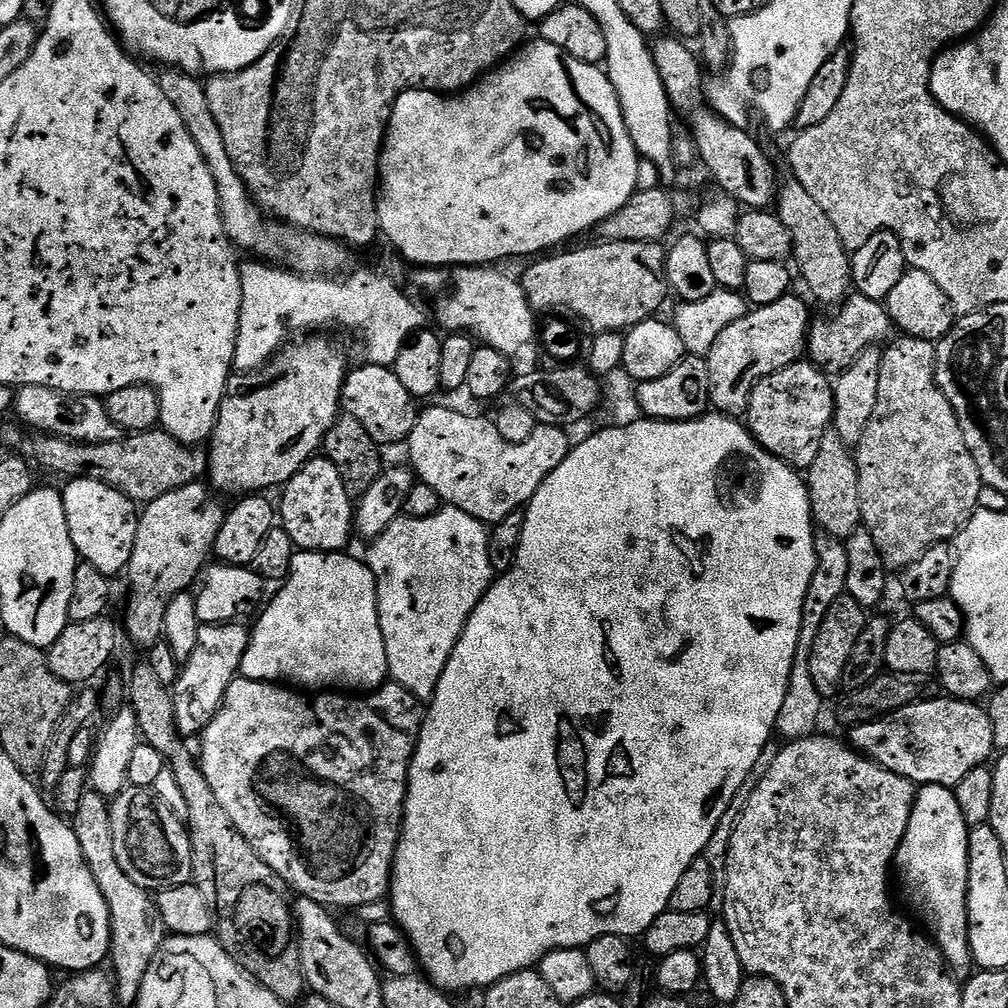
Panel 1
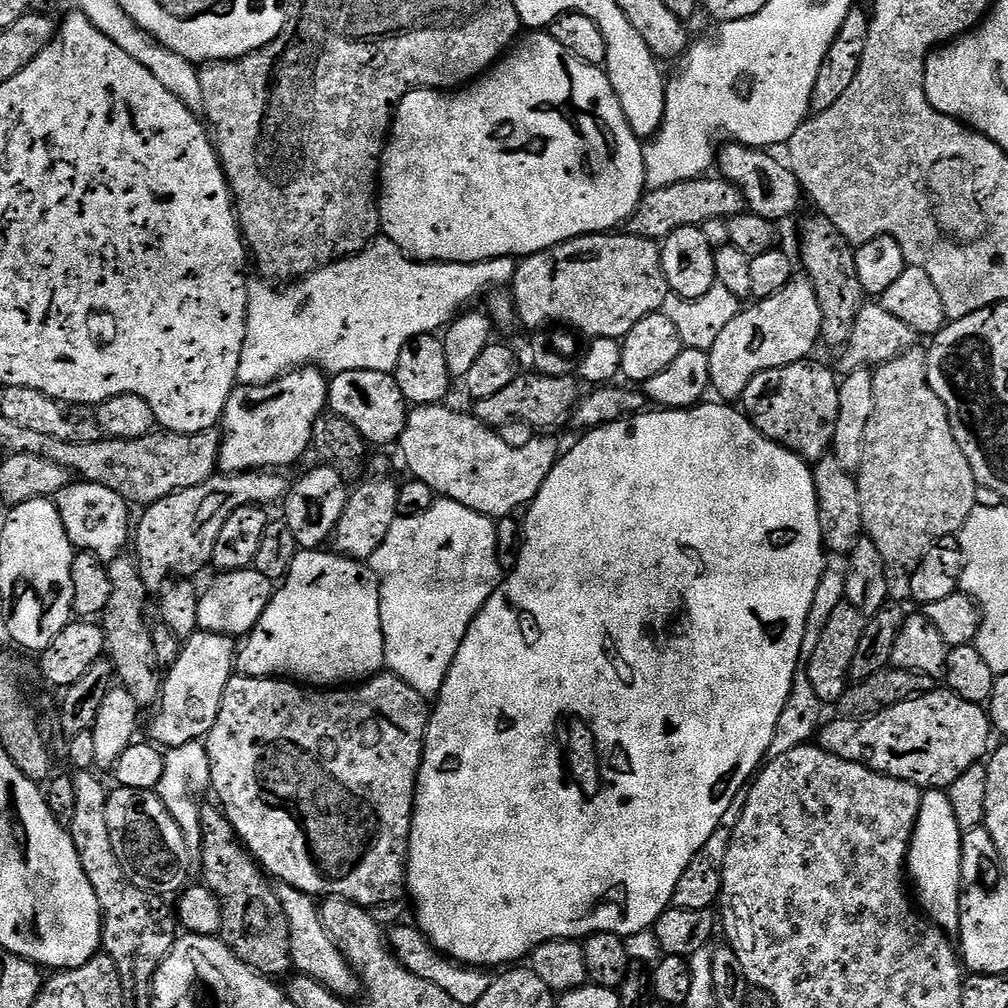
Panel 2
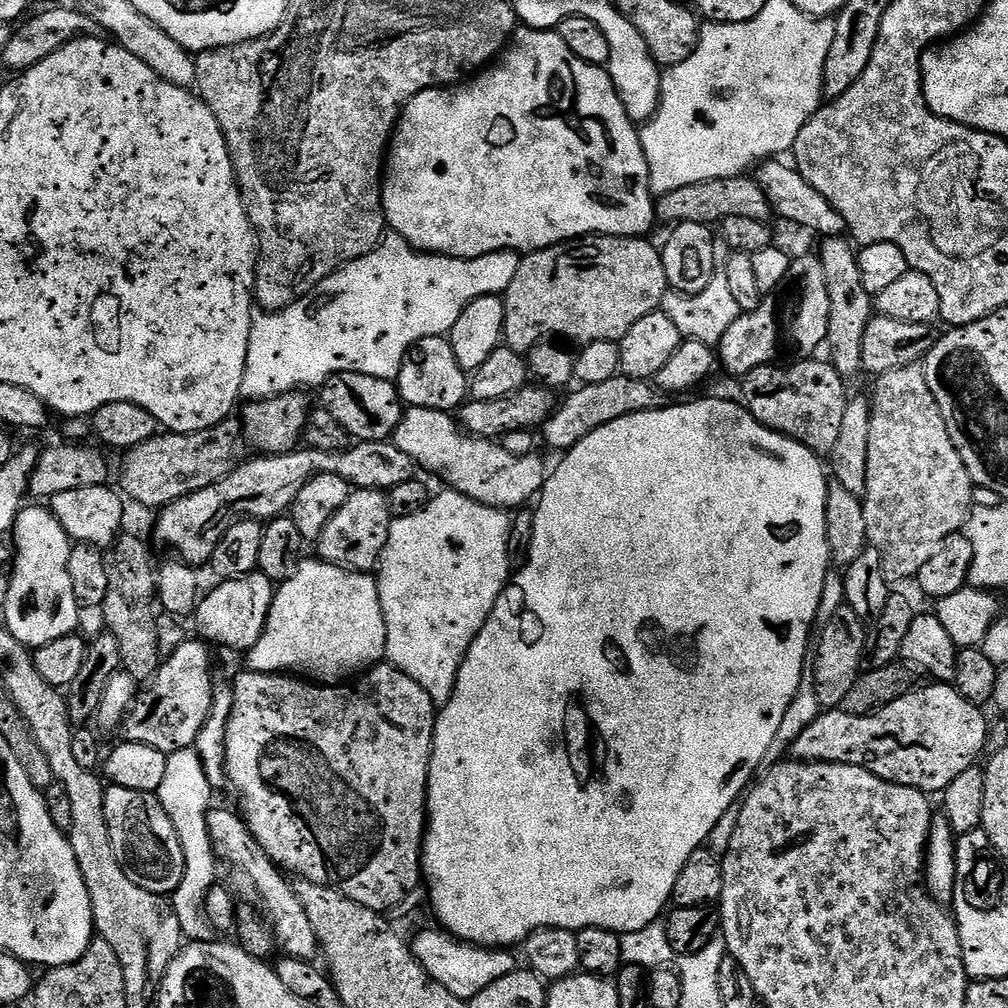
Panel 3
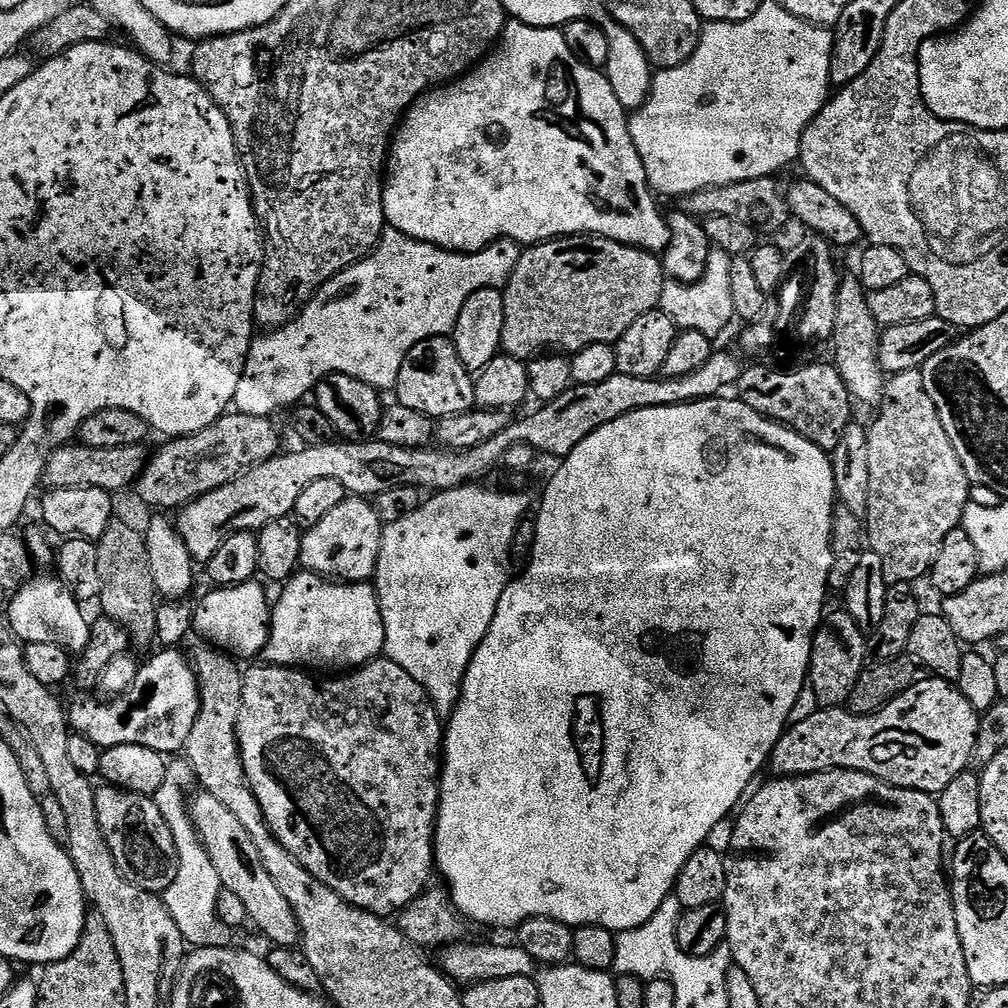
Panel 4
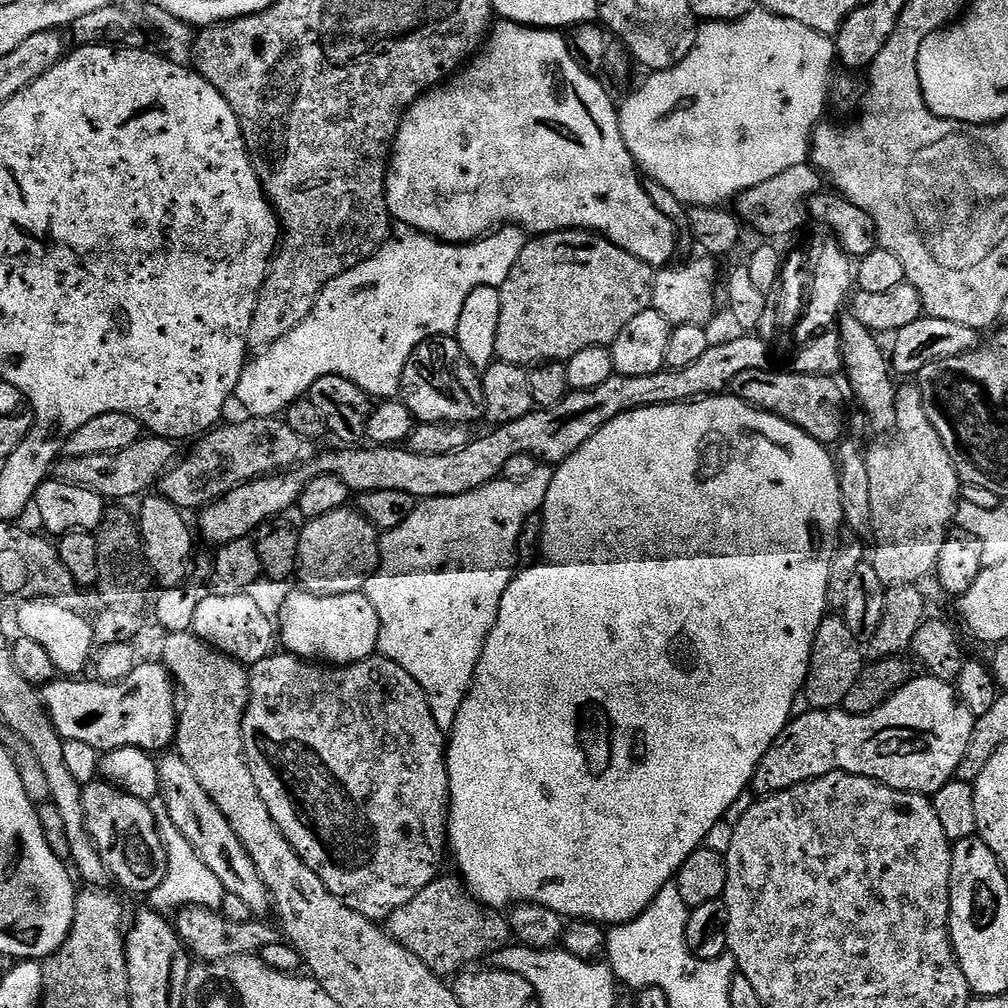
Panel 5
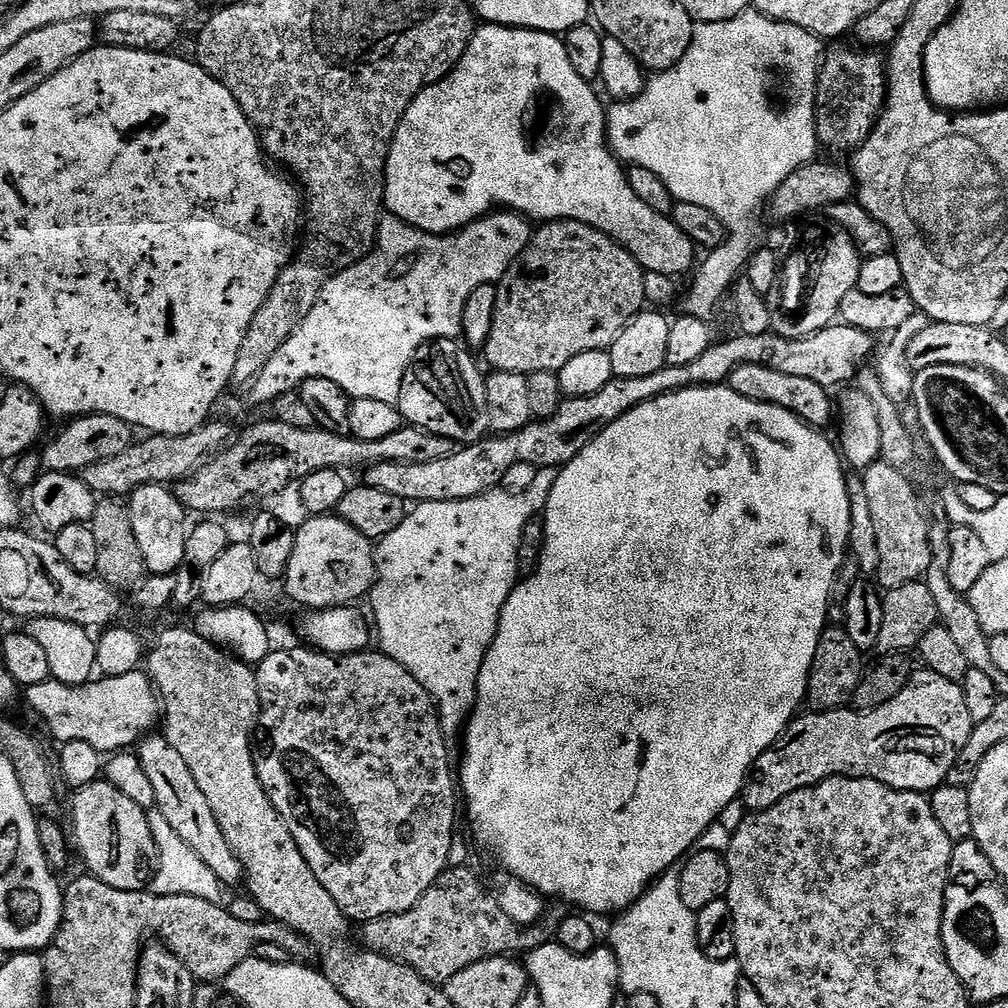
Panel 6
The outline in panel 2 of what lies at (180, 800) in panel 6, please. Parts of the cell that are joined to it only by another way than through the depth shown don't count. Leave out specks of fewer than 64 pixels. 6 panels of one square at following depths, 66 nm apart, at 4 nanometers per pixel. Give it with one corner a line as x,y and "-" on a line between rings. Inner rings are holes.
277,883
275,890
282,910
288,919
293,969
299,975
309,976
318,982
322,982
322,986
329,988
336,996
345,998
359,997
362,992
360,978
357,976
356,971
350,967
348,960
338,950
338,946
330,938
326,926
322,926
317,901
304,892
291,888
288,884

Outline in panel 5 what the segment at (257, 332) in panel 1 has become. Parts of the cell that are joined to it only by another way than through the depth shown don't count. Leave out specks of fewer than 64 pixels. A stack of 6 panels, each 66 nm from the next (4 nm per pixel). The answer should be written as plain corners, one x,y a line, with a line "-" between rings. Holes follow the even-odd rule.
504,226
499,230
493,230
489,232
487,236
482,236
479,240
473,240
470,244
446,244
443,240
435,240
433,236
428,236
424,232
418,232
414,228
397,227
395,231
389,235
388,241
386,241
369,260
363,260
358,266
354,266
350,270
338,274
338,278
331,280
330,283
320,291
320,295
316,297
316,305
312,313
310,313
298,327
290,330
290,334
286,334
286,338
274,342
269,348
257,351
255,355
245,363
244,369
242,370
242,378
236,387
235,403
240,403
241,406
248,411
245,413
247,413
249,417
276,418
281,414
287,413
288,407
296,400
305,399
310,390
310,386
314,386
314,382
318,382
318,378
322,378
323,376
350,378
350,382
357,384
363,392
367,392
369,397
372,398
395,397
400,391
402,370
406,366
406,362
410,358
412,351
414,351
423,340
431,340
434,336
452,336
458,326
458,317
462,314
462,306
466,306
466,298
470,298
470,294
474,294
474,290
478,290
482,286
500,289
502,282
506,282
506,278
510,278
510,270
514,270
514,262
518,262
518,254
522,254
522,250
528,245
528,242
529,237
526,235
524,229
515,226

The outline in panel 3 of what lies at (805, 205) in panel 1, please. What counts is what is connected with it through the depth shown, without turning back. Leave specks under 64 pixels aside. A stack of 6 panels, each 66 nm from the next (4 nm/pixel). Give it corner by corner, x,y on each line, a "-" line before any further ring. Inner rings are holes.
830,236
819,243
822,278
826,280
826,291
830,298
830,330
826,348
832,351
830,363
836,367
838,374
851,378
862,372
862,334
866,334
866,326
874,315
874,296
866,290
866,286
862,286
857,249
844,236

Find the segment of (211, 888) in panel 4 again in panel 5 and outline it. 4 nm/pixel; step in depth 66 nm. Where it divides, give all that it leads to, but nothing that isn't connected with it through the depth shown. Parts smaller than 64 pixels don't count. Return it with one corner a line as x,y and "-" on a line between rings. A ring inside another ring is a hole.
159,795
153,798
150,807
156,819
162,842
166,846
168,869
166,878
162,878
162,886
147,893
146,900
152,903
149,905
161,914
176,914
182,908
223,909
225,890
222,882
218,882
218,877
210,871
210,866
206,866
206,862
202,862
202,858
194,850
194,846
190,846
190,842
186,842
186,838
182,838
182,830
178,830
178,826
174,826
174,818
170,818
170,810
166,808
164,797

